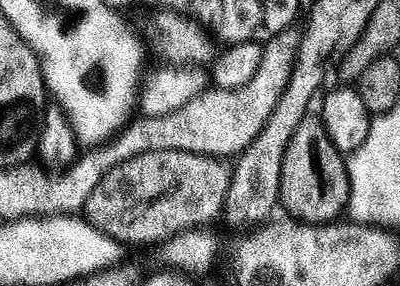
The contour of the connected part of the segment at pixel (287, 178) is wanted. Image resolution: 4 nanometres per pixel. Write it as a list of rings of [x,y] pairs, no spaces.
[[[311,115],[296,127],[284,155],[282,200],[302,223],[334,223],[347,212],[350,203],[350,170],[347,158],[334,145],[321,116]]]

